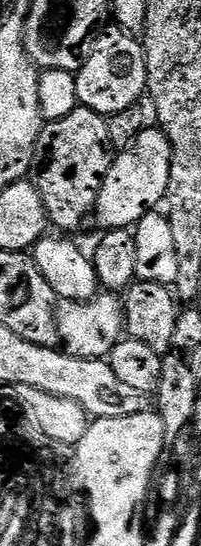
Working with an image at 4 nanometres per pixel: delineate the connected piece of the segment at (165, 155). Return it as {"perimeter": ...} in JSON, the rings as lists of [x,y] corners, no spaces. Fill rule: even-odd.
{"perimeter":[[[146,127],[143,132],[141,132],[136,139],[134,139],[133,144],[129,146],[128,149],[120,150],[113,158],[113,166],[107,171],[107,175],[103,179],[103,187],[99,191],[99,199],[97,200],[97,207],[95,210],[95,221],[97,221],[102,226],[102,230],[108,231],[110,229],[129,229],[130,227],[136,226],[137,222],[143,219],[143,215],[154,212],[164,202],[165,192],[167,191],[167,183],[171,179],[171,143],[167,138],[165,138],[164,133],[161,132],[160,128],[157,127]]]}

